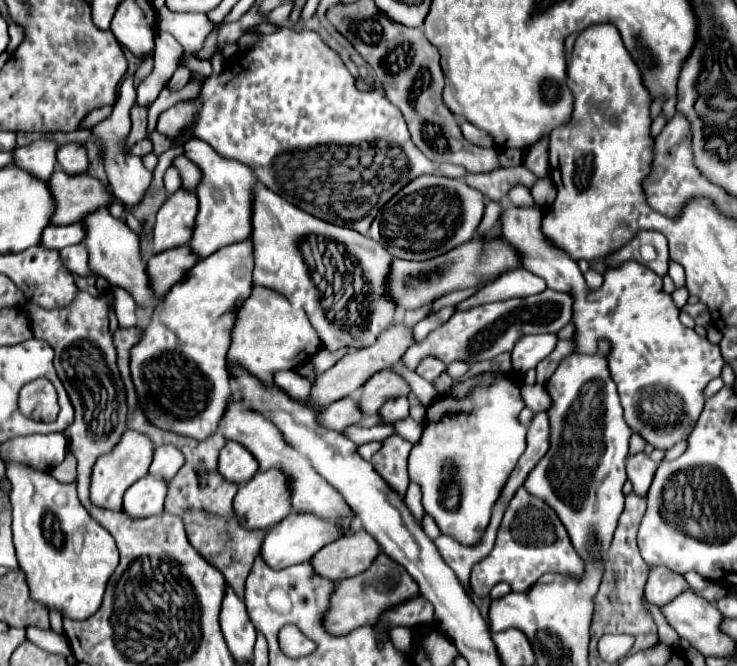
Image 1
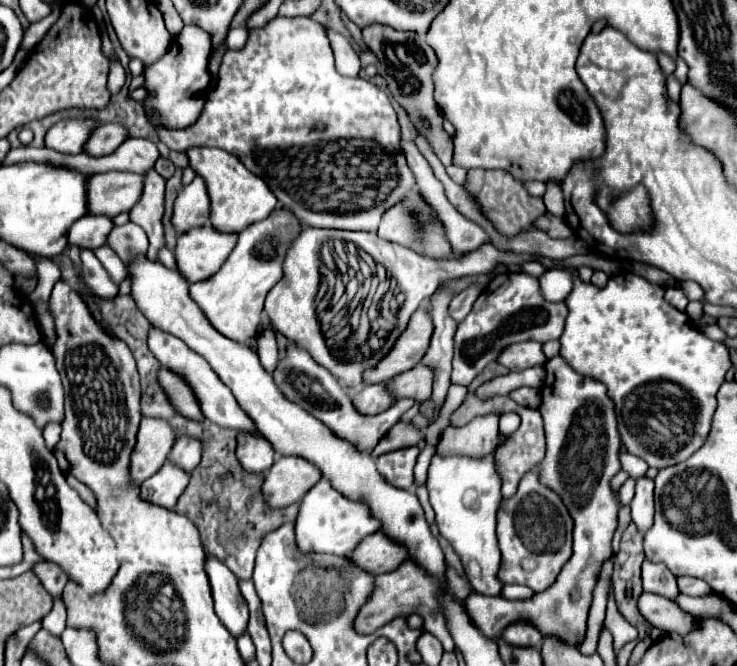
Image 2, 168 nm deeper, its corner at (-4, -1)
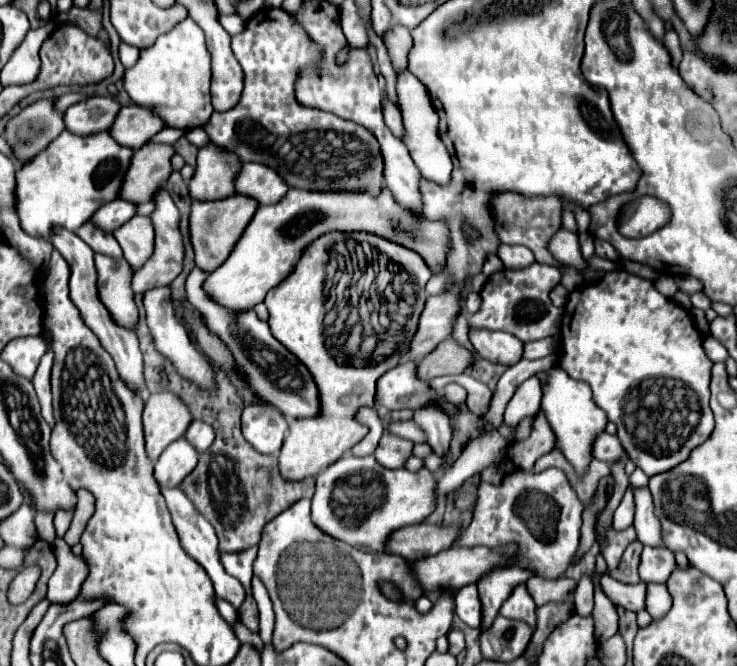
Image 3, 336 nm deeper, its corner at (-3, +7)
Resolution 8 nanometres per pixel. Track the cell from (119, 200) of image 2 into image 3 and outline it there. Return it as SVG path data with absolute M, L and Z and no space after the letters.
M148 143L134 151L132 163L126 171L124 183L120 187L118 199L128 199L128 203L146 203L152 199L154 191L162 187L172 173L170 157L174 149L170 145Z

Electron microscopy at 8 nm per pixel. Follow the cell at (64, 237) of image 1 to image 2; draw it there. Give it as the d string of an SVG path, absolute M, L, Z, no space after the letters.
M85 215L77 223L73 223L73 231L69 231L69 245L79 245L81 249L97 249L105 245L109 231L113 229L113 219L107 215Z

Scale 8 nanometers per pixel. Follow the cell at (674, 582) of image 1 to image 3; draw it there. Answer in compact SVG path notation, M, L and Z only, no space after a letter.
M644 547L640 561L640 579L644 583L666 583L676 567L674 553L664 547Z

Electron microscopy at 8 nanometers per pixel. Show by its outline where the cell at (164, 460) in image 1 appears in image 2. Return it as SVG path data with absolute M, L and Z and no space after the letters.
M181 435L177 443L173 445L173 451L169 453L169 459L177 463L181 469L191 473L199 461L201 461L201 451L203 451L203 441L191 435Z

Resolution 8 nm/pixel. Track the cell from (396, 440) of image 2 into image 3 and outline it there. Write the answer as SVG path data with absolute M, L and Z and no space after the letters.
M412 419L410 421L394 421L386 427L386 431L392 433L392 435L400 435L402 439L408 439L412 443L422 443L424 441L424 431L420 431L420 427L416 427L412 423Z

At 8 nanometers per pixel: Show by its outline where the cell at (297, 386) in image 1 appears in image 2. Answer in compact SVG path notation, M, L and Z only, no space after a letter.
M263 327L263 331L259 331L257 343L259 343L259 349L255 349L255 353L259 355L261 365L269 373L273 373L273 369L277 367L277 361L279 361L279 349L277 349L277 343L275 343L273 329L265 329Z

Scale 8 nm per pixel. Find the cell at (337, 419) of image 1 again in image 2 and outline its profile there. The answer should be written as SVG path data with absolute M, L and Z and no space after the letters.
M375 383L375 385L365 385L357 395L351 397L353 405L363 413L363 415L377 415L385 409L389 409L395 403L395 397L387 389L385 383Z

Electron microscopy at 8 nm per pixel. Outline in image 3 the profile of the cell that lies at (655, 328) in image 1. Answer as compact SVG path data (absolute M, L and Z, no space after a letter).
M626 269L620 271L610 271L605 273L599 283L592 283L582 287L580 291L576 291L576 297L568 297L568 305L564 307L564 321L562 321L562 349L560 349L560 357L558 357L558 365L572 377L572 379L582 379L586 383L590 383L592 393L594 393L594 401L596 405L608 415L608 419L618 427L618 439L622 441L622 447L626 449L628 457L636 463L636 467L640 467L648 477L656 475L656 473L664 473L672 467L676 467L678 463L682 463L688 453L698 447L700 443L704 443L708 439L708 435L714 429L714 417L712 417L712 409L708 405L710 401L710 369L714 365L712 359L708 359L704 345L702 345L702 335L700 331L696 331L694 321L690 317L690 313L686 309L682 309L680 305L676 307L676 303L668 297L664 297L650 279L638 277L632 273L628 273Z

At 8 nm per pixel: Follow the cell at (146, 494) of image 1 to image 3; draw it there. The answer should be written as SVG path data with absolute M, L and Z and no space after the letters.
M178 439L170 447L166 447L166 451L156 461L154 477L160 487L178 487L182 479L192 473L196 463L198 463L196 449L188 441Z

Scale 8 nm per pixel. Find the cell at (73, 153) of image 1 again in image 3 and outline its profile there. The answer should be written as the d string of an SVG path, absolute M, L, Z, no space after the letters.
M130 105L130 107L122 107L120 113L116 115L110 135L120 145L140 149L162 127L164 123L150 109L140 105Z

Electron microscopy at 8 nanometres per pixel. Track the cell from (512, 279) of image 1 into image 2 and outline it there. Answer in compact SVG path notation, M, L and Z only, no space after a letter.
M551 269L539 277L539 283L541 283L543 297L549 299L551 303L559 303L565 301L573 289L573 273L569 269L567 271Z

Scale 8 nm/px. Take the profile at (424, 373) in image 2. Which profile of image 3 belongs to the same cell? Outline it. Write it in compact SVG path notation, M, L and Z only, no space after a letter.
M444 339L432 353L428 353L416 369L416 377L430 381L438 375L458 375L464 373L466 367L472 363L472 353L460 347L454 339Z

